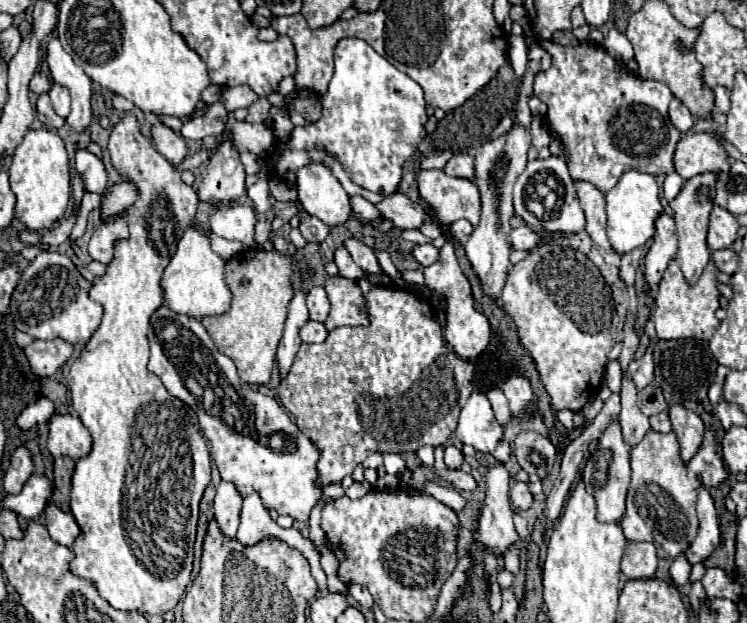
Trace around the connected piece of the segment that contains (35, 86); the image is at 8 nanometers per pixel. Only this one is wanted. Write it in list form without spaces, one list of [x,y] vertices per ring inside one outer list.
[[[35,72],[35,76],[33,76],[33,78],[31,78],[31,82],[29,82],[29,90],[31,90],[31,92],[35,92],[37,96],[39,96],[39,94],[43,94],[43,92],[47,92],[47,90],[49,90],[49,86],[51,86],[49,78],[47,78],[47,76],[43,76],[43,74],[39,74],[39,72]]]

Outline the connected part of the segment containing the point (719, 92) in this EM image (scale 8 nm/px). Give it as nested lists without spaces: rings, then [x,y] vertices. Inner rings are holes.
[[[715,86],[713,92],[715,92],[715,106],[717,106],[717,110],[723,112],[723,114],[727,114],[727,110],[729,110],[729,94],[731,94],[731,90],[725,88],[725,86]]]

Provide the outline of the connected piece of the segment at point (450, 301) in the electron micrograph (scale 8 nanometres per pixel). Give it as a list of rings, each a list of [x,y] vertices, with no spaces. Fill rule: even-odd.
[[[445,242],[445,246],[439,250],[437,262],[427,266],[423,270],[423,274],[425,274],[427,286],[445,298],[445,304],[447,304],[445,340],[447,340],[447,344],[461,358],[475,358],[475,356],[479,356],[485,350],[485,346],[489,344],[489,340],[491,340],[491,326],[489,326],[489,320],[481,312],[475,312],[475,308],[473,308],[471,286],[469,286],[467,278],[463,276],[463,270],[461,270],[457,254],[455,254],[455,246],[451,242]]]

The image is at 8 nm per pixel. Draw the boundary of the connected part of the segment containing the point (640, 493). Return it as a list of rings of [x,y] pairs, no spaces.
[[[707,428],[703,444],[689,460],[681,460],[681,446],[675,432],[661,434],[649,430],[639,444],[631,448],[631,486],[627,494],[627,510],[621,526],[631,542],[653,542],[659,558],[675,560],[697,536],[695,504],[701,488],[719,488],[727,480],[725,464],[719,456],[715,434]]]

